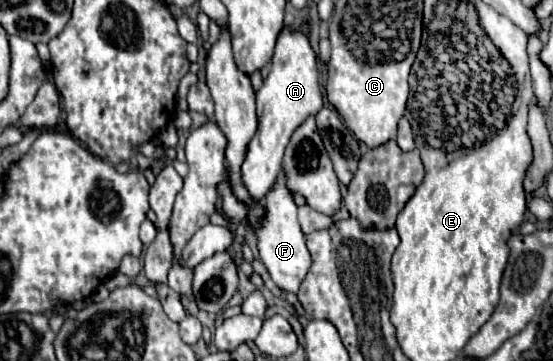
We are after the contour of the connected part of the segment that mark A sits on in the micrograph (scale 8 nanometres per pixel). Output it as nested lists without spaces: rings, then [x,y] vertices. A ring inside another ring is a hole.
[[[283,26],[283,30],[277,36],[271,60],[271,72],[267,74],[261,90],[257,92],[259,130],[247,146],[247,156],[241,166],[243,182],[249,194],[253,194],[253,198],[263,200],[265,194],[273,188],[277,174],[281,172],[281,158],[293,130],[307,116],[315,116],[321,108],[323,108],[323,98],[319,90],[317,56],[309,44],[309,36],[301,30],[289,30],[287,26]]]

